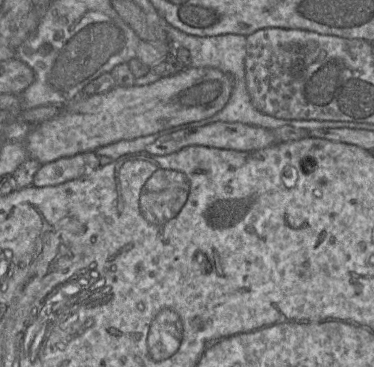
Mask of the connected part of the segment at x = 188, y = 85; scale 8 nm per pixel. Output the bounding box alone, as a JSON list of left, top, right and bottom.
[25,67,234,164]

